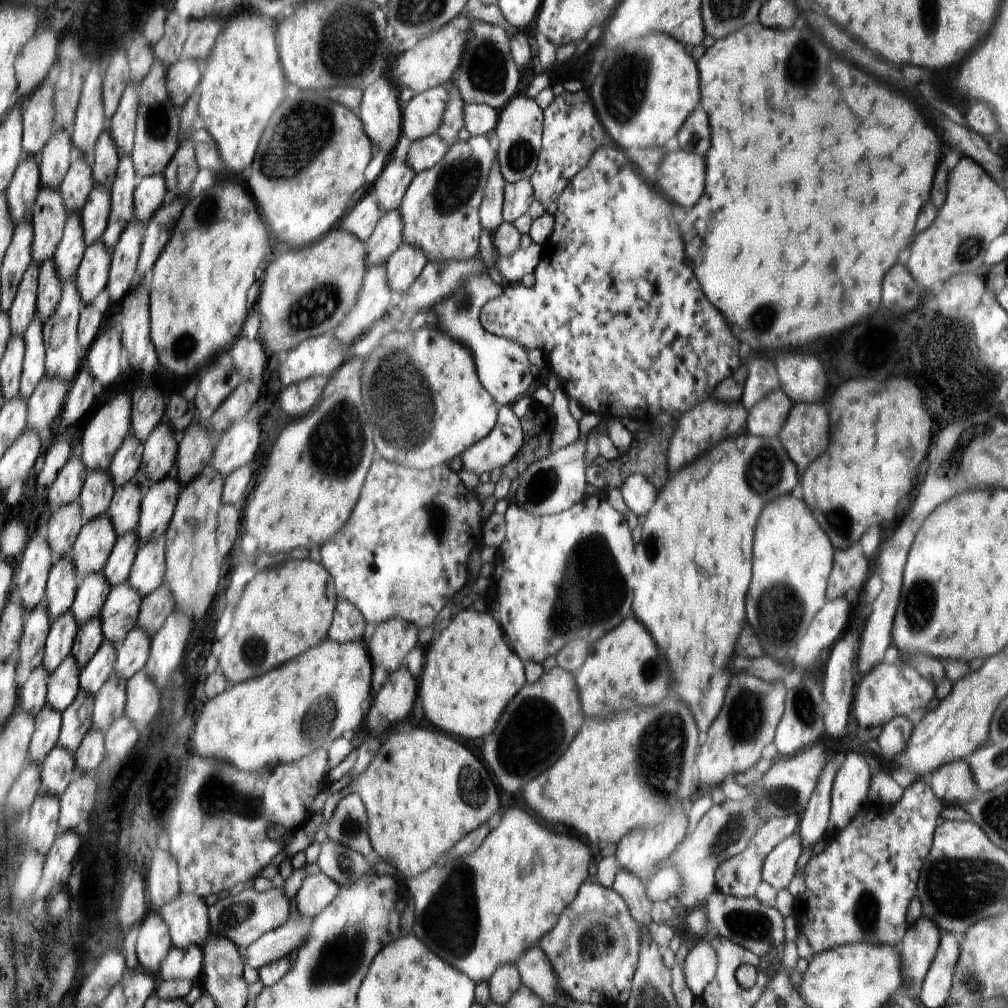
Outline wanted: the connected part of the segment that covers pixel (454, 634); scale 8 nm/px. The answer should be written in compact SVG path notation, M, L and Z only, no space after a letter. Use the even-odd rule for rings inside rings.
M472 607L460 610L426 652L420 676L420 698L424 716L438 730L481 742L492 734L506 705L524 686L526 663L506 646L495 617Z

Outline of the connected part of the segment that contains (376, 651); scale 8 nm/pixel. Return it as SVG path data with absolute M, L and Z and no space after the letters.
M402 618L375 624L374 634L369 642L369 655L376 666L392 674L405 664L406 654L418 642L418 628Z

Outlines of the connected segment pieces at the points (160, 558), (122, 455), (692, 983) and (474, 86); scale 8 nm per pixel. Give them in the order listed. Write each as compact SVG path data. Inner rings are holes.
M150 540L141 543L133 568L130 584L148 598L164 585L166 576L166 547L163 540Z
M132 431L126 438L124 446L120 449L112 468L112 478L116 481L118 490L124 488L127 484L137 481L137 474L142 468L145 456L145 442L140 442L136 433Z
M706 941L696 942L684 961L684 976L686 986L692 990L696 998L701 998L703 992L716 978L720 966L720 956L716 948Z
M474 21L454 79L455 88L465 104L486 104L496 111L501 110L518 94L520 71L512 58L510 37L506 30L496 24Z

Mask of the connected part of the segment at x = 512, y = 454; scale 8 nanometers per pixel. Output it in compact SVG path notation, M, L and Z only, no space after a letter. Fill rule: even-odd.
M502 406L499 410L499 424L486 438L476 443L460 458L464 469L476 472L478 476L484 472L504 468L516 458L523 443L523 430L519 418L510 406Z

